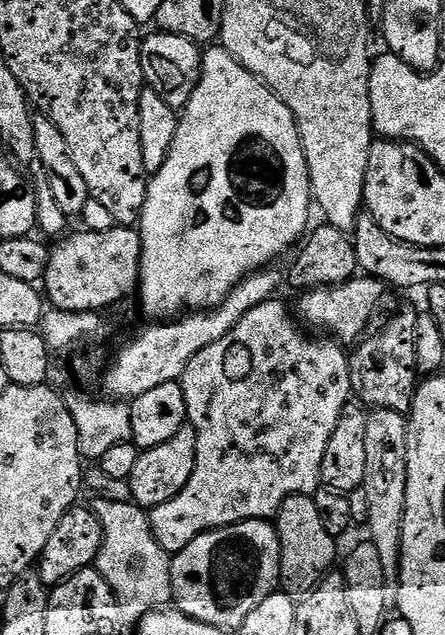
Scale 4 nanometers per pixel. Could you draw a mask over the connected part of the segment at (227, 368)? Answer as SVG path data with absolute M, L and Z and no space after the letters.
M272 299L253 307L253 311L249 311L249 315L245 315L241 319L241 323L237 323L237 327L233 327L233 331L229 331L229 335L209 343L209 347L205 347L201 351L197 351L197 355L193 355L189 367L185 367L181 384L187 404L187 420L195 428L197 435L197 459L193 467L193 475L189 475L189 483L185 483L182 491L173 499L169 499L169 503L161 503L156 509L150 510L151 530L157 543L161 543L163 550L174 555L180 553L185 547L189 547L189 543L193 543L193 539L197 539L197 535L208 533L211 529L236 525L242 521L262 521L274 518L275 514L279 512L281 503L285 503L287 497L298 493L313 495L321 488L321 459L325 459L325 447L329 443L329 439L333 439L333 431L337 431L337 419L341 419L341 411L353 397L351 362L348 350L343 349L346 348L334 339L308 335L301 328L300 322L293 316L292 310L290 313L279 302L279 299Z

